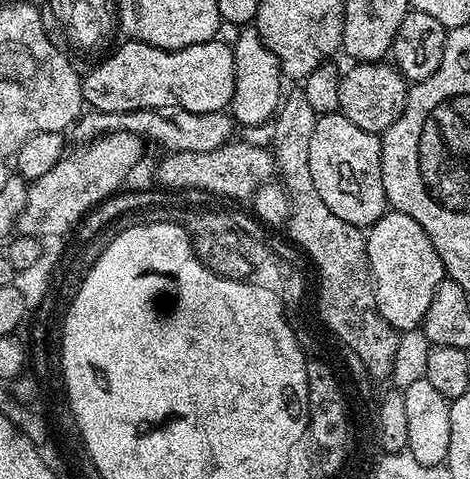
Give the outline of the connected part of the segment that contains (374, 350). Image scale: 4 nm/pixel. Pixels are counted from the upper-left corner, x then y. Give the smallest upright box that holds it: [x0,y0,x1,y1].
[271,93,401,375]

